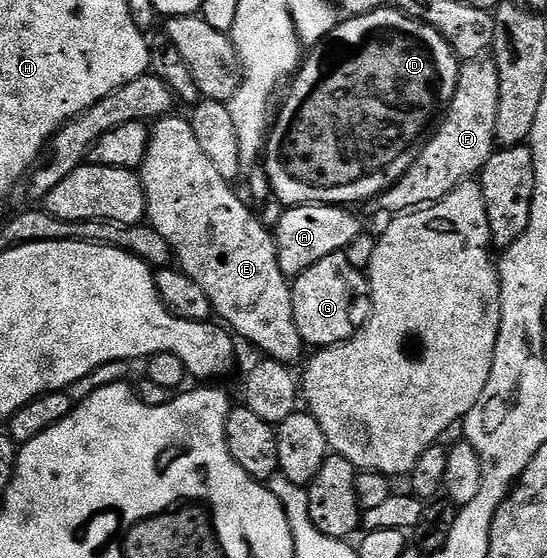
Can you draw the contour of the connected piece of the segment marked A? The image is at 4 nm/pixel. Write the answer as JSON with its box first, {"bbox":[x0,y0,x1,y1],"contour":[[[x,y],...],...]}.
{"bbox":[273,204,362,278],"contour":[[[300,204],[290,206],[278,220],[278,225],[273,225],[274,241],[278,247],[278,265],[280,270],[288,278],[297,278],[304,270],[316,266],[320,258],[328,258],[337,252],[345,253],[346,247],[362,232],[362,224],[353,216],[351,209],[336,204]]]}

